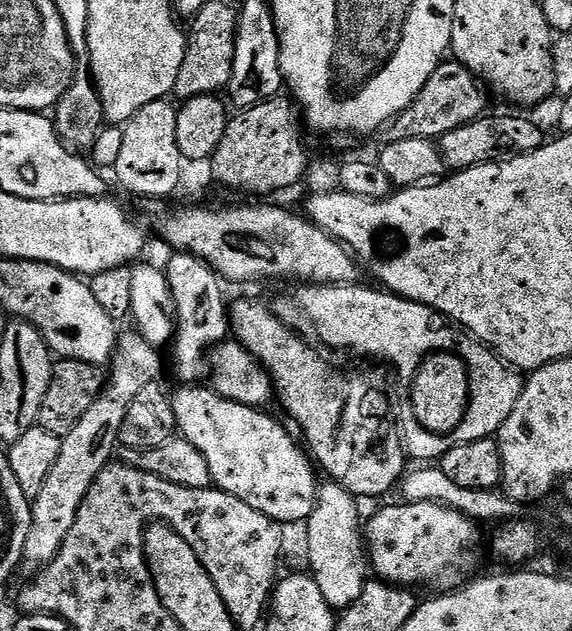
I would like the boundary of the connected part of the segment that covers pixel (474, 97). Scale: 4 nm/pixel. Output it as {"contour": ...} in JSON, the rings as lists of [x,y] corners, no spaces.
{"contour":[[[445,60],[432,73],[430,80],[426,80],[416,99],[397,118],[383,127],[383,141],[390,143],[419,138],[439,140],[446,132],[454,132],[454,128],[462,128],[485,113],[483,93],[485,91],[481,83],[462,63]]]}

